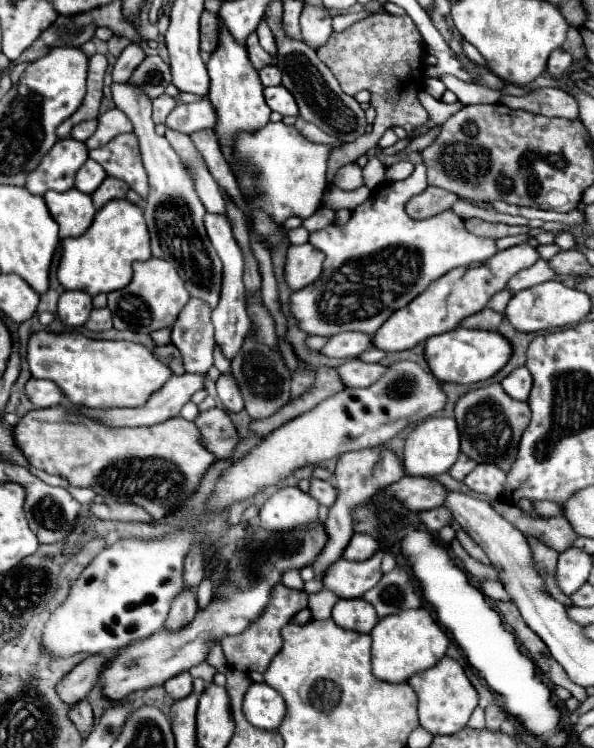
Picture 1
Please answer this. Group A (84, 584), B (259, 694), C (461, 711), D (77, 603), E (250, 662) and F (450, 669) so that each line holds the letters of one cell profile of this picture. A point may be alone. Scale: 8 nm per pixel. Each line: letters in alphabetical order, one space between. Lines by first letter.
A D
B
C F
E

